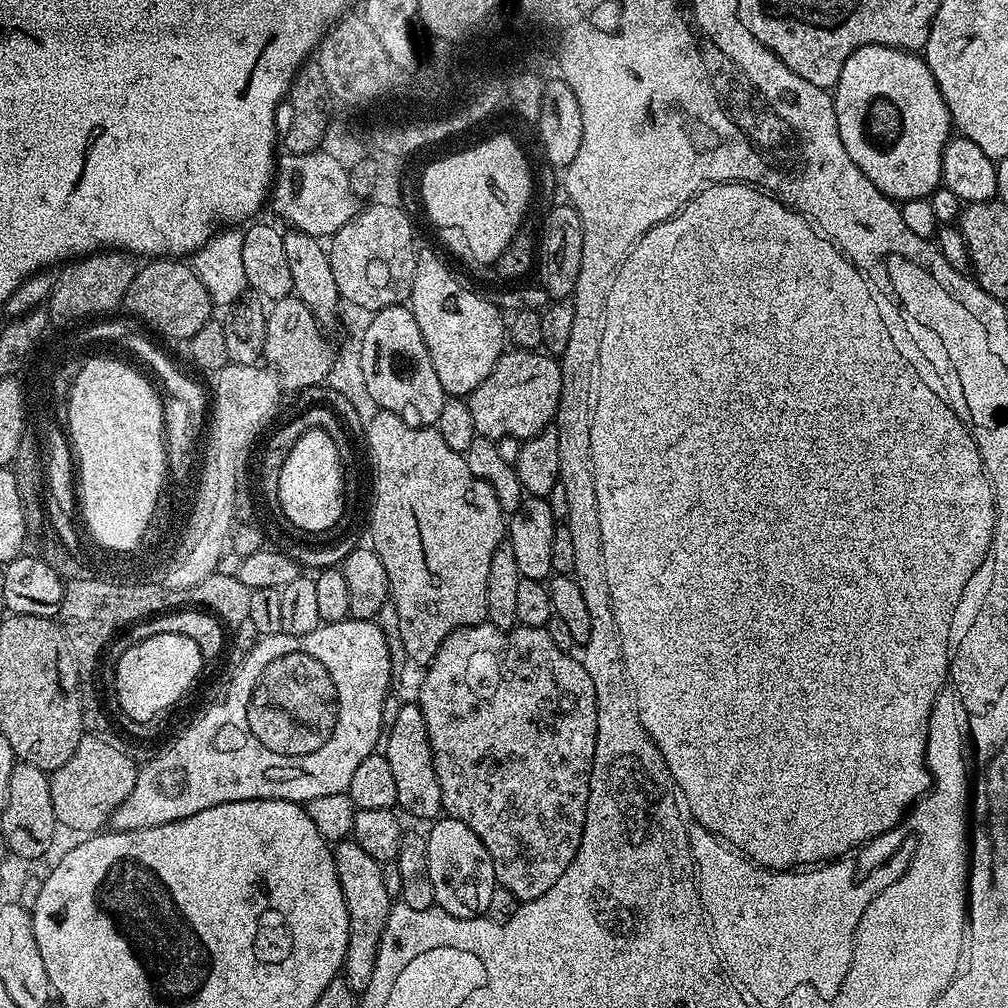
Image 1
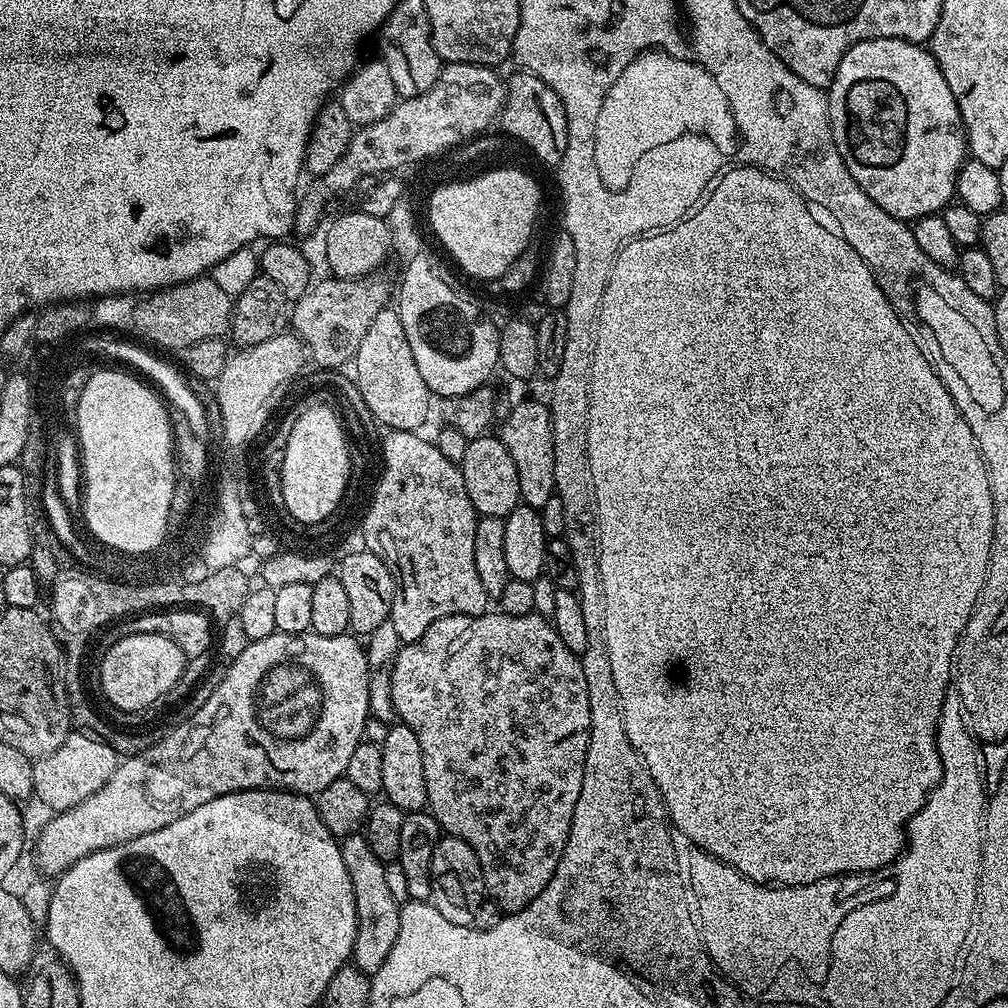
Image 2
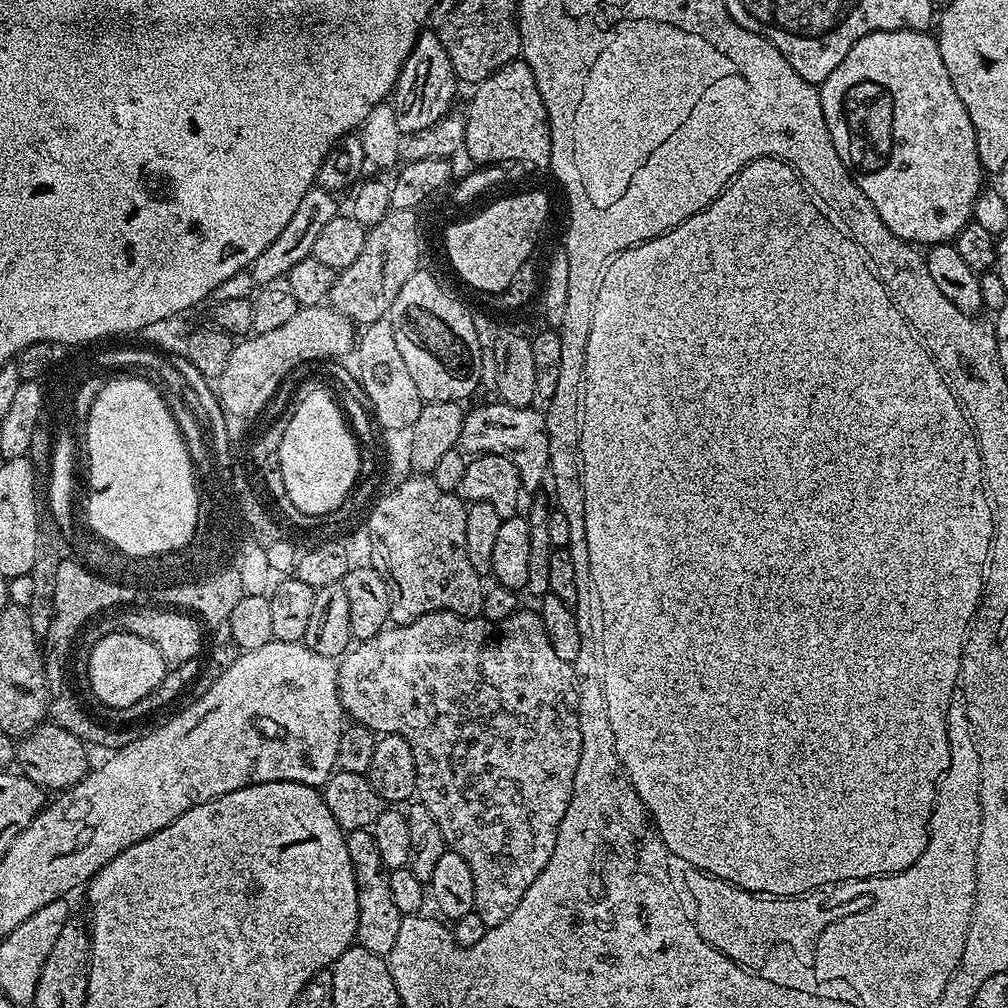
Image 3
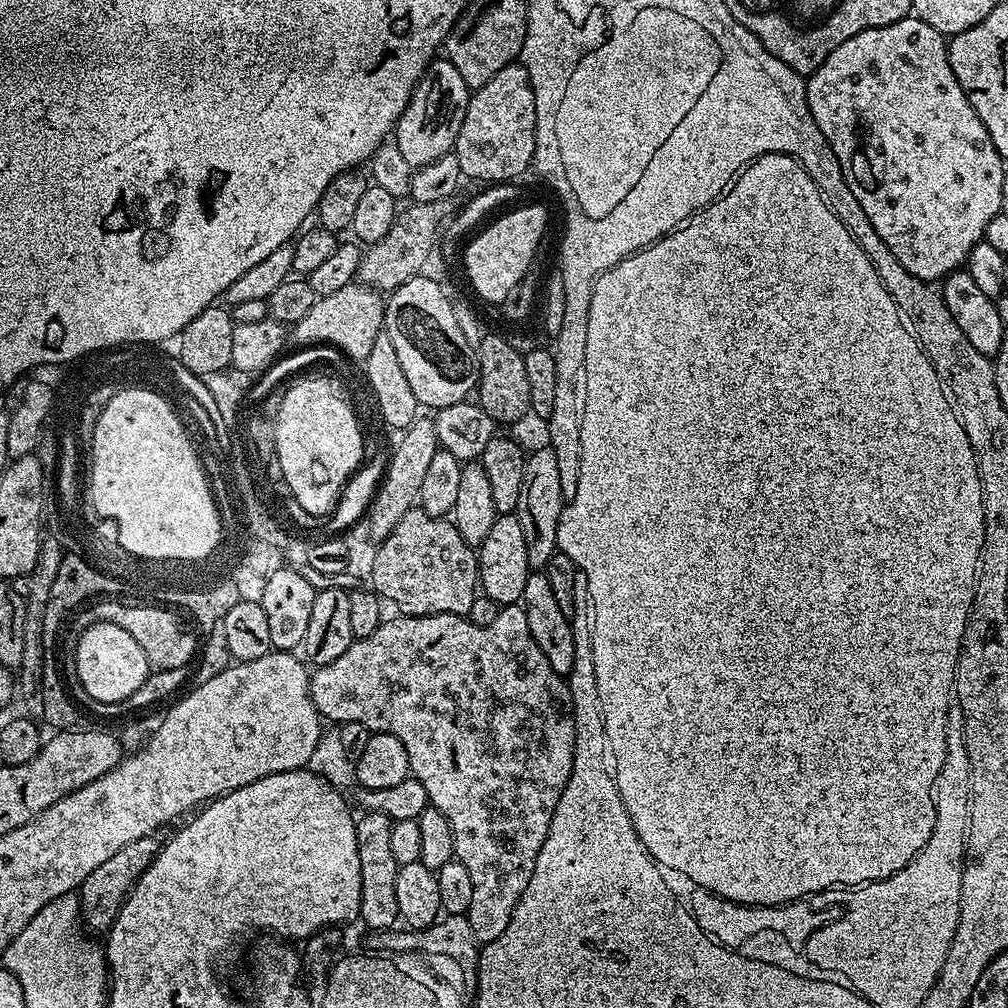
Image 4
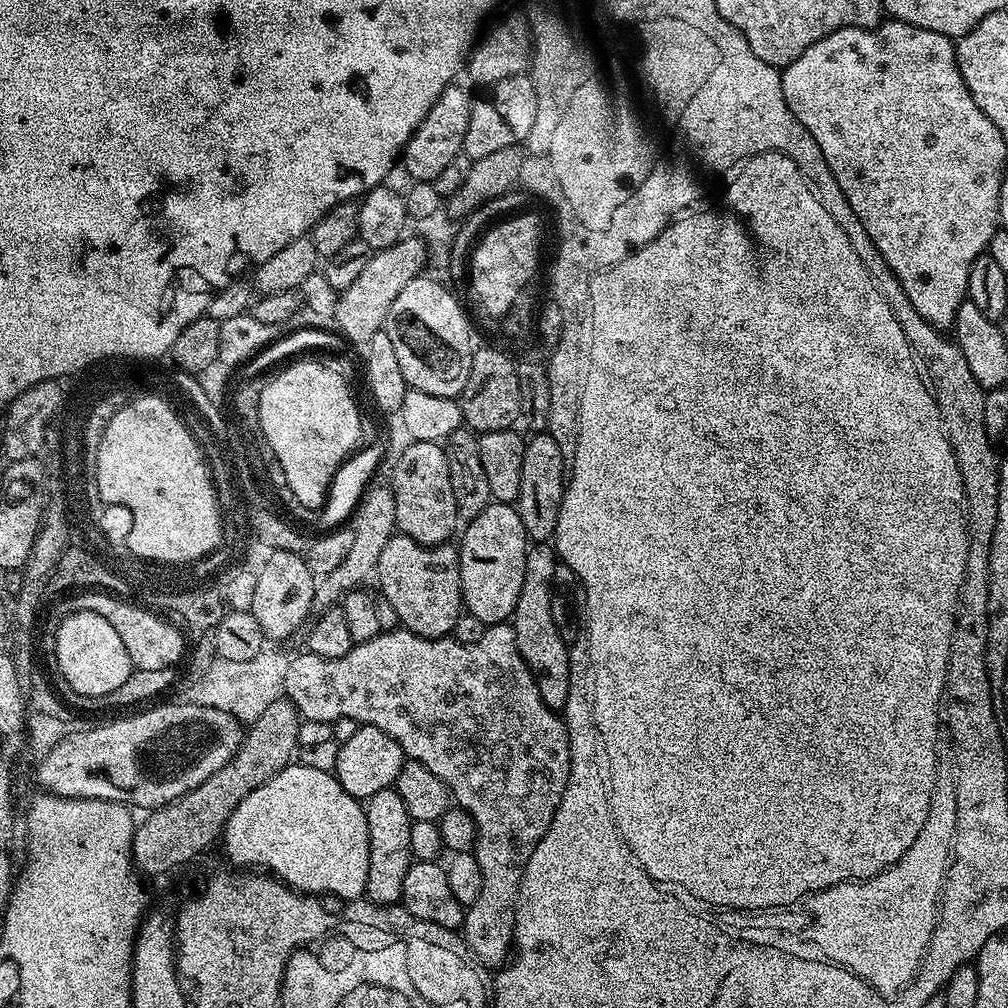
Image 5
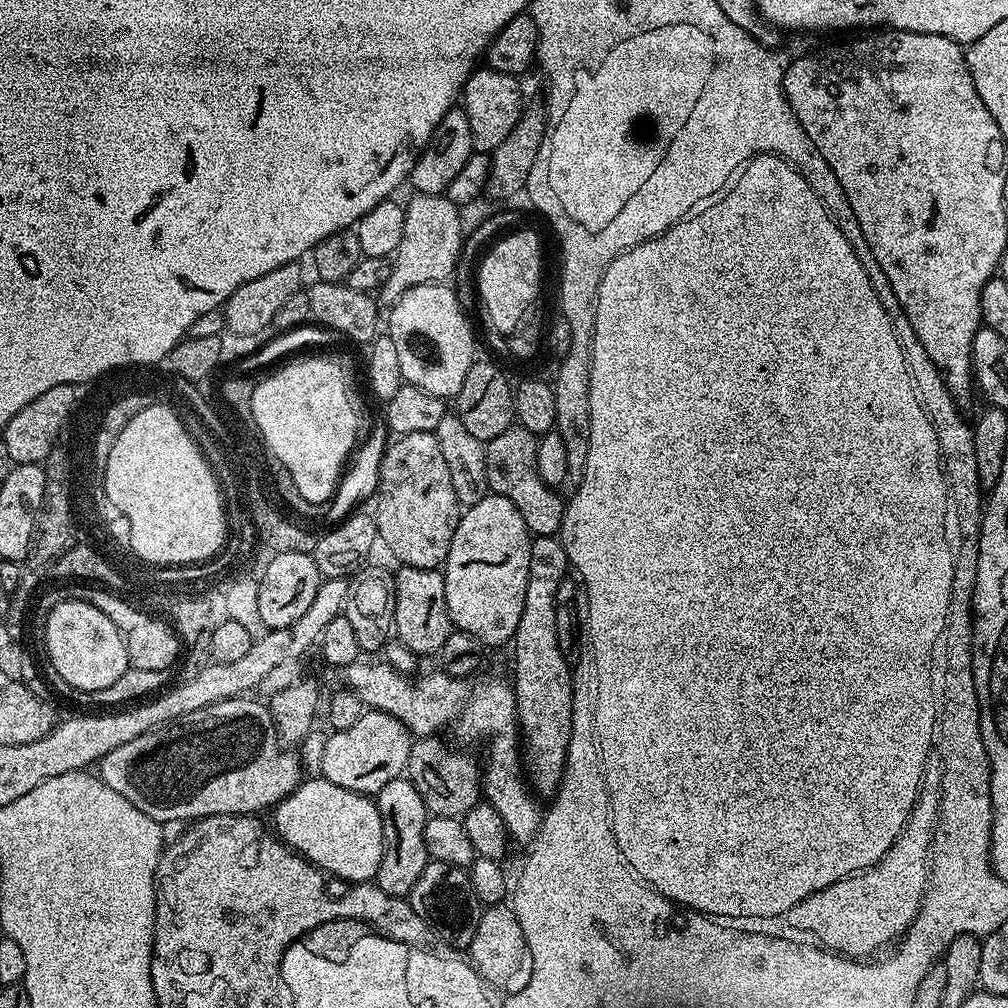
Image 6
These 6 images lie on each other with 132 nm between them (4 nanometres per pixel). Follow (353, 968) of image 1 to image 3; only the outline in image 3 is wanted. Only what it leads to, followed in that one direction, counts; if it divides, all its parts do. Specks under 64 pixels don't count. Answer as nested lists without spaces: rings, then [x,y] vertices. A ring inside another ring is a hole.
[[[359,828],[345,835],[346,854],[350,854],[350,866],[354,870],[354,882],[358,890],[358,926],[356,927],[355,943],[361,948],[370,950],[370,954],[378,954],[387,957],[390,950],[394,950],[394,941],[398,938],[398,926],[401,922],[400,911],[390,895],[390,869],[382,862],[378,855],[378,846],[374,843],[371,831],[367,828]]]

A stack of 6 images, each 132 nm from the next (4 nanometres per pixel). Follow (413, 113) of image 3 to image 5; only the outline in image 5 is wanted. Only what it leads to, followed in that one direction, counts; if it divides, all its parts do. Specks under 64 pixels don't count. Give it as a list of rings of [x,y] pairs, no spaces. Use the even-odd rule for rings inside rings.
[[[449,86],[442,90],[442,94],[430,106],[430,114],[422,118],[418,130],[408,140],[402,153],[402,163],[415,181],[434,182],[450,162],[454,162],[456,156],[464,150],[466,138],[466,126],[470,126],[470,110],[472,109],[473,97],[468,96],[464,88]]]

